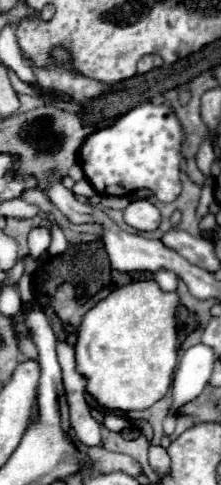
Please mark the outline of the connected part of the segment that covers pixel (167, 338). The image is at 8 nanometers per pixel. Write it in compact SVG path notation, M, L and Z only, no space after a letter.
M149 280L117 288L85 314L75 346L77 370L87 378L87 392L101 406L123 412L147 410L167 394L167 390L173 384L177 364L177 332L175 332L177 304L179 304L177 292L163 292L153 280Z

